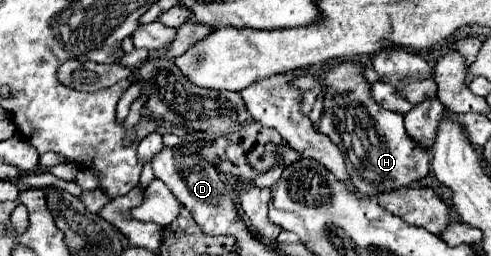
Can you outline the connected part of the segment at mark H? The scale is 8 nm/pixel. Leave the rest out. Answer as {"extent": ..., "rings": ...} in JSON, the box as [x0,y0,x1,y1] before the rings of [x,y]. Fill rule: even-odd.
{"extent":[318,61,430,195],"rings":[[[344,61],[344,63],[332,65],[324,73],[322,83],[326,87],[326,93],[324,93],[324,99],[322,99],[324,109],[322,109],[322,119],[320,119],[320,127],[318,129],[324,135],[328,135],[330,141],[334,145],[338,145],[338,149],[344,153],[346,169],[348,169],[348,173],[352,177],[354,187],[360,193],[378,195],[378,193],[384,193],[384,191],[410,187],[412,181],[420,181],[420,179],[424,179],[428,175],[428,171],[430,171],[430,151],[422,143],[410,139],[410,135],[406,133],[404,123],[402,123],[402,113],[388,111],[388,109],[380,107],[372,99],[370,83],[364,79],[364,67],[360,63]]]}

